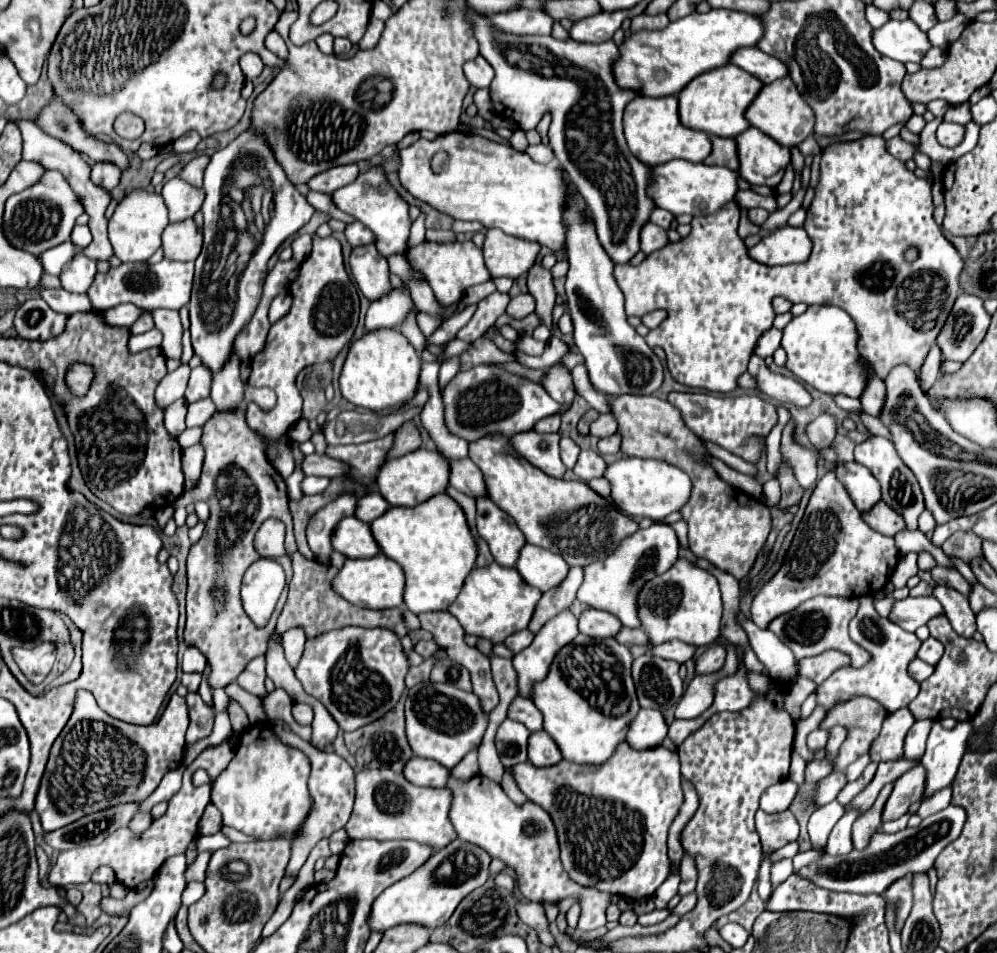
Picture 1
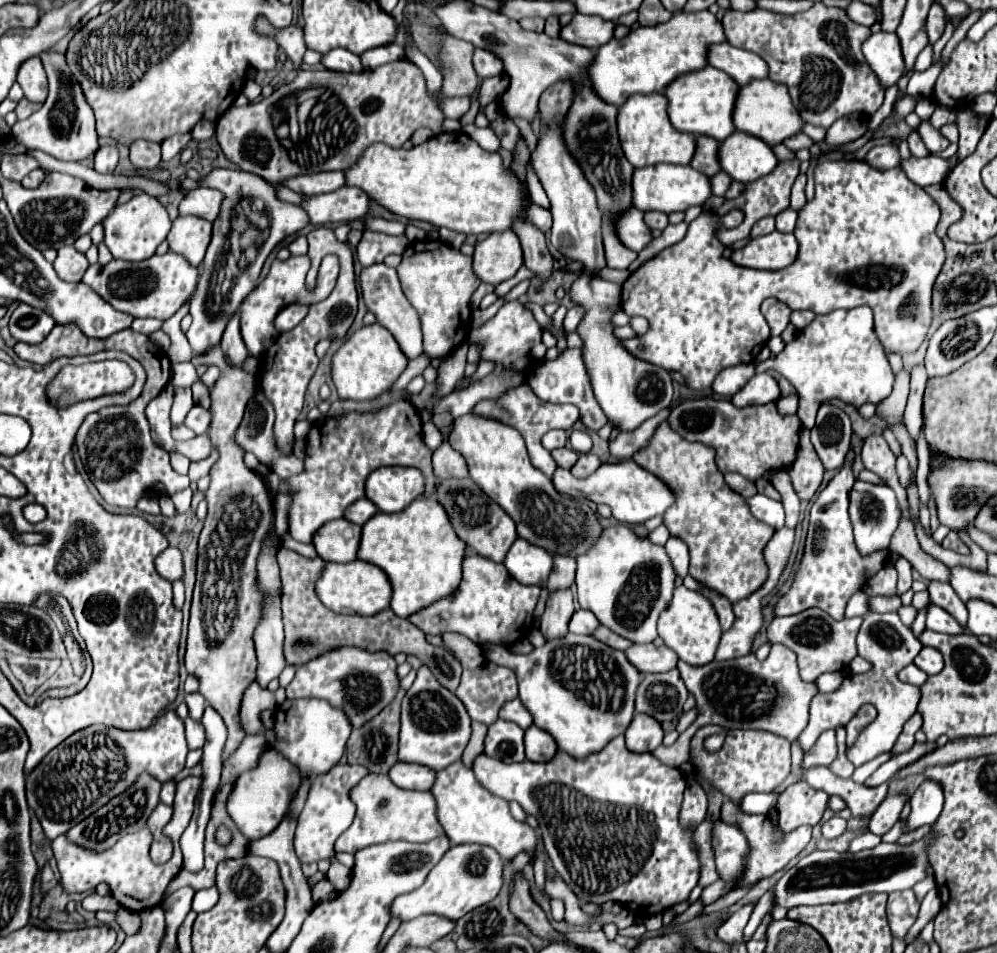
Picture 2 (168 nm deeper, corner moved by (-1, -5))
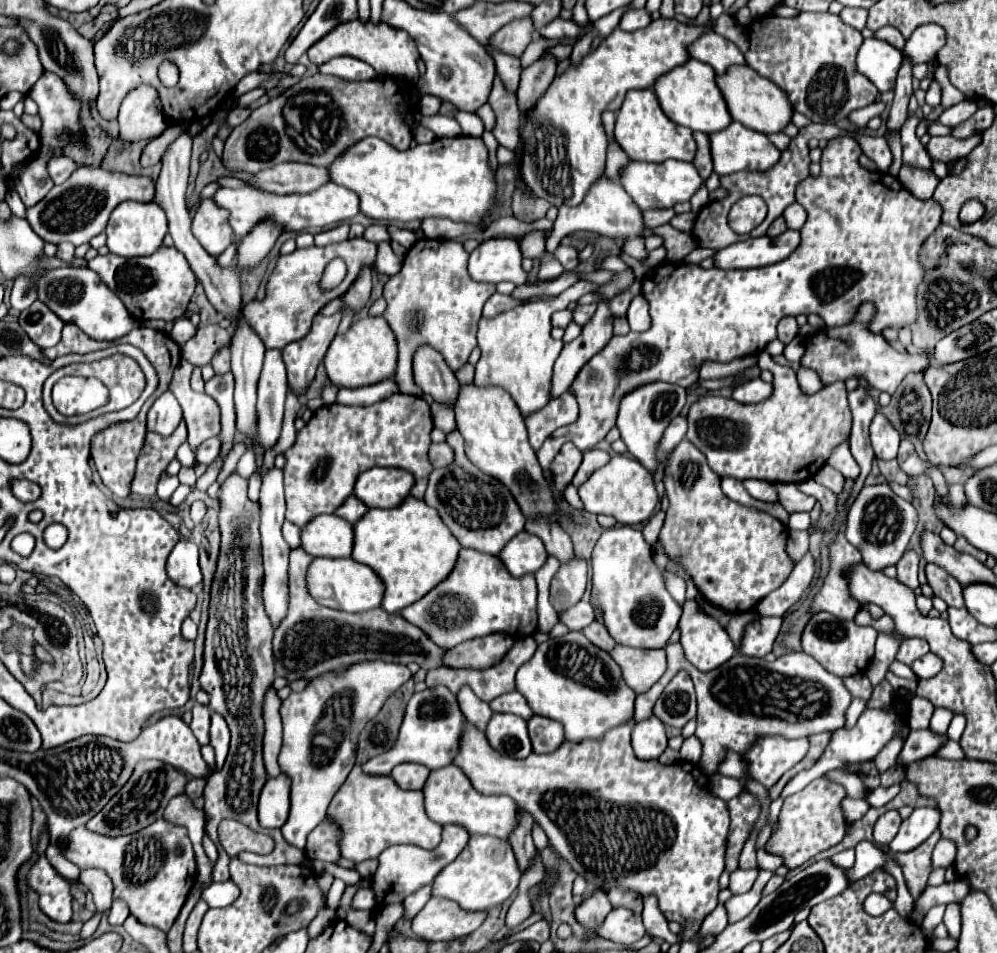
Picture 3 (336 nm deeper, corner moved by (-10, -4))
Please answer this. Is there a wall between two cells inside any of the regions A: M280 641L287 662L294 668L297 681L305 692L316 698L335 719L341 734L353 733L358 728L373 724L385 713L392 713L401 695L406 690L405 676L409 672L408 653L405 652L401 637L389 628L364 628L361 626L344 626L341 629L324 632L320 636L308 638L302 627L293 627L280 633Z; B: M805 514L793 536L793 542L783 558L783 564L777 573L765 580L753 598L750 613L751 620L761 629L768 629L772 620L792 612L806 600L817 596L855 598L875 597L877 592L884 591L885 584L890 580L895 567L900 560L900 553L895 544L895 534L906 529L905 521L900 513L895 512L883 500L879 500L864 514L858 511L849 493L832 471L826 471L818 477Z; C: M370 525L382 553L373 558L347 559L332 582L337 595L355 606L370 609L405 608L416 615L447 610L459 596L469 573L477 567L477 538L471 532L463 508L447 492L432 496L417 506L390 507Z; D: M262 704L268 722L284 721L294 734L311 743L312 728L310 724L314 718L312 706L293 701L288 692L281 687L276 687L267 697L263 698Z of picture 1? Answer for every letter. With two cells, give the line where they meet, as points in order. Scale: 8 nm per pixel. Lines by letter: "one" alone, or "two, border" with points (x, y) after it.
A: two, border (308, 638), (304, 642), (301, 655), (294, 669)
B: two, border (863, 514), (862, 519), (868, 525), (885, 535), (893, 537)
C: two, border (382, 553), (394, 559), (404, 572), (405, 583), (402, 596), (404, 607)
D: two, border (294, 701), (291, 710), (292, 716), (300, 724), (309, 725)

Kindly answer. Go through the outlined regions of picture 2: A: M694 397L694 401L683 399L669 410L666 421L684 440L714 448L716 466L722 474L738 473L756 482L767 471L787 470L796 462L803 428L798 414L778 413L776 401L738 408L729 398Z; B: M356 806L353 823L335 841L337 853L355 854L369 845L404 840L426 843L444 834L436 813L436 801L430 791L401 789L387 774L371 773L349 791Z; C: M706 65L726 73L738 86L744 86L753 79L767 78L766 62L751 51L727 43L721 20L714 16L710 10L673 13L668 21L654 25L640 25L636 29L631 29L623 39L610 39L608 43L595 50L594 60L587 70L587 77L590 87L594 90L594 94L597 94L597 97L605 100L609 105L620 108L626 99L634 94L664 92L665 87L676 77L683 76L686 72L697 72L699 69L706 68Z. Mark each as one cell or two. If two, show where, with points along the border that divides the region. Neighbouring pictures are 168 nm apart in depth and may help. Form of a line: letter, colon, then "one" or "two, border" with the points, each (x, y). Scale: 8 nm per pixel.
A: one
B: one
C: two, border (725, 42), (713, 43), (708, 48), (705, 59), (709, 64)

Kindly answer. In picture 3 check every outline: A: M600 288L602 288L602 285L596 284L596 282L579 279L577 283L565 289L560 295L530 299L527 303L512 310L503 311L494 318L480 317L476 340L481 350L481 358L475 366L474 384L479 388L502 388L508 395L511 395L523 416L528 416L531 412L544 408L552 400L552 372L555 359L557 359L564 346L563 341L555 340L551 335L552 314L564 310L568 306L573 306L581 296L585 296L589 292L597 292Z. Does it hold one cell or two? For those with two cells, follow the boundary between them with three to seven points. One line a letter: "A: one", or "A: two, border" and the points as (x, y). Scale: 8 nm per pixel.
A: one

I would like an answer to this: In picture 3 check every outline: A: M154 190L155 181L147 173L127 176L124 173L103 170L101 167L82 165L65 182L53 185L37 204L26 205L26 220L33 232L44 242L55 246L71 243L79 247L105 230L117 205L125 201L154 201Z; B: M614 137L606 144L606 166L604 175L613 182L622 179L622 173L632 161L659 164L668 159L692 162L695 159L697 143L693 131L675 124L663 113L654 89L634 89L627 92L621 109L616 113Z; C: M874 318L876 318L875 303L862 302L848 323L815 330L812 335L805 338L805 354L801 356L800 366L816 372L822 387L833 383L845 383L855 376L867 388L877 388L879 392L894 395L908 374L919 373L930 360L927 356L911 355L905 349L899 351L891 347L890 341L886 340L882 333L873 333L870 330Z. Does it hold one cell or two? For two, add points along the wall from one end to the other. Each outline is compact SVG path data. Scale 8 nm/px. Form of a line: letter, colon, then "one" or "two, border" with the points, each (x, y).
A: one
B: two, border (614, 136), (618, 145), (631, 161)
C: one

